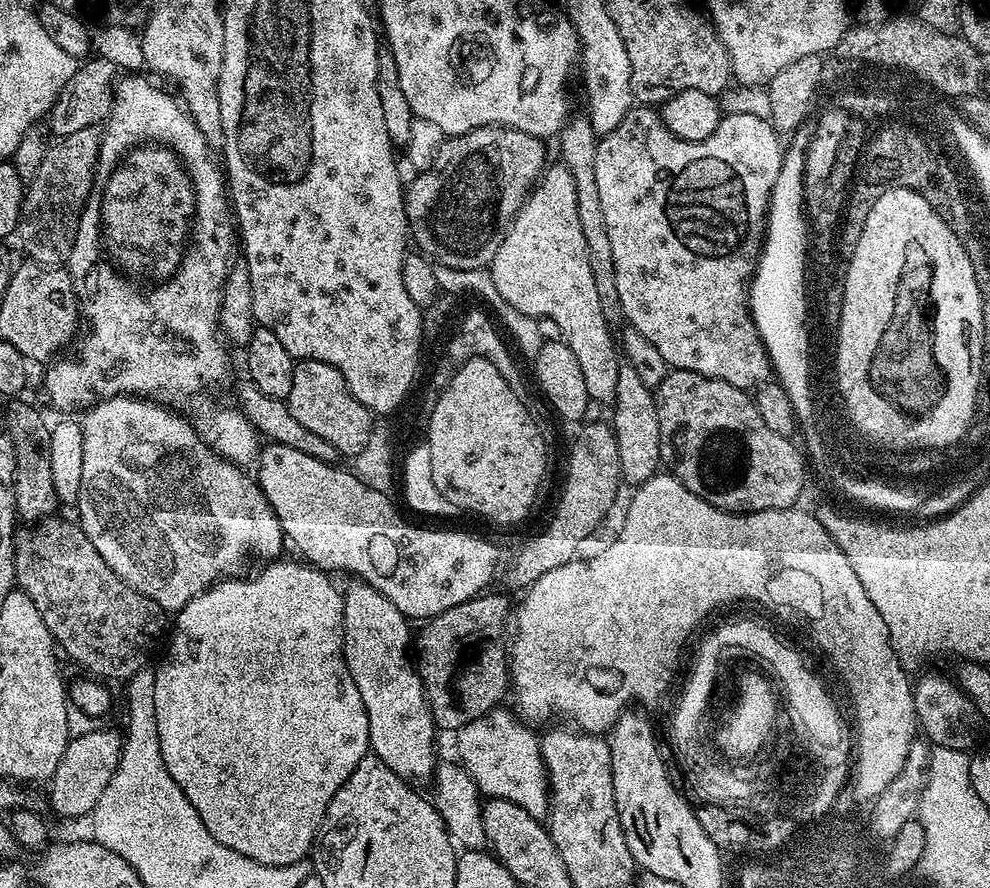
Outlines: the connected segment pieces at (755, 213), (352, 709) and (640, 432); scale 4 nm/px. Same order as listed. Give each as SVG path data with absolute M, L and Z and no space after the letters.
M634 106L610 130L610 134L599 137L594 154L594 175L598 181L598 195L602 201L602 214L606 218L606 234L610 234L610 247L614 253L614 279L618 285L618 302L622 302L625 321L642 338L648 339L652 345L658 346L658 354L666 358L669 369L681 372L697 372L706 378L714 378L722 382L730 382L730 386L738 386L745 390L755 390L762 384L769 383L773 375L772 364L768 361L768 351L756 329L750 307L750 281L756 274L756 266L760 259L768 199L774 190L774 178L778 178L778 166L782 166L782 140L768 120L754 118L754 114L724 114L720 117L718 130L710 134L710 138L690 142L670 134L664 125L659 111L652 106Z
M284 559L269 563L249 580L225 578L186 602L186 606L175 613L176 625L170 628L172 641L168 644L168 653L164 661L154 668L158 742L162 746L162 762L166 762L170 778L182 786L182 794L190 798L190 806L198 810L198 818L202 818L206 830L210 830L222 846L230 846L230 850L238 850L238 854L246 854L246 858L254 858L254 862L262 862L266 866L293 864L313 851L330 798L338 794L346 778L354 774L354 766L358 766L358 762L362 762L362 758L370 752L366 706L362 706L358 686L354 686L354 678L344 661L344 597L341 589L332 585L333 577L329 573L299 559Z
M626 362L621 363L618 370L618 387L615 394L616 398L610 405L612 411L610 427L618 442L620 475L625 485L639 486L645 484L650 477L657 475L662 468L656 397L653 389L648 388L646 382L642 382L634 366Z

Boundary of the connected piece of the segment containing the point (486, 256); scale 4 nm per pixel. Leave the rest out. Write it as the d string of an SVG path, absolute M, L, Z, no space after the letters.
M487 124L470 130L461 136L449 136L428 168L417 171L412 181L407 181L404 194L404 209L409 225L424 224L428 232L448 252L434 256L435 263L445 268L458 270L487 269L492 263L498 246L509 224L524 205L524 199L536 187L545 167L545 141L522 130L506 128L503 124Z

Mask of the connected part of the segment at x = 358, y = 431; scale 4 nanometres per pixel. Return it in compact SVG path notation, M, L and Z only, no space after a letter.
M301 360L294 370L294 386L290 386L290 394L286 401L290 414L312 430L321 438L326 438L330 446L336 448L341 457L355 458L370 437L374 423L373 413L368 411L354 394L350 394L350 386L346 386L346 378L334 370L334 366L326 366L326 362L317 360Z

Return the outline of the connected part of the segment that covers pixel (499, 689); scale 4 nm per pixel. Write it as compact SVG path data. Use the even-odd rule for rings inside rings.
M491 592L432 617L414 640L414 663L430 701L432 720L448 734L492 711L510 688L510 648L506 640L504 644L504 619L509 619L510 608L508 612L506 597Z

